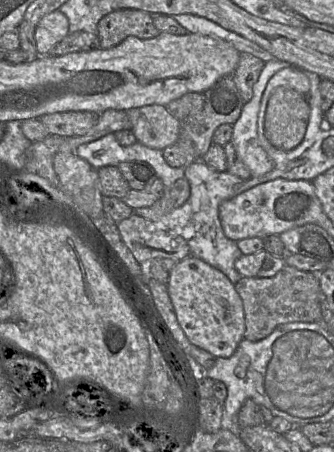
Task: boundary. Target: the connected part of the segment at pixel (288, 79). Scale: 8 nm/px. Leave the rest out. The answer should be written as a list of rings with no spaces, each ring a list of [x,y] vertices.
[[[291,65],[278,70],[269,79],[261,98],[260,109],[257,118],[257,133],[258,133],[259,144],[260,144],[260,135],[264,135],[265,137],[263,115],[265,119],[268,99],[272,91],[280,86],[290,87],[295,91],[297,91],[298,93],[307,96],[310,90],[310,81],[303,70]]]

